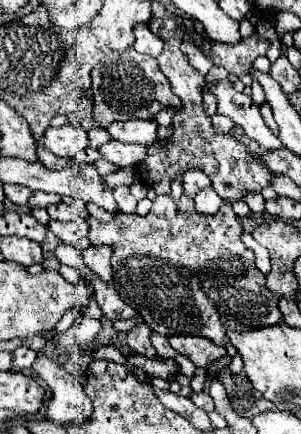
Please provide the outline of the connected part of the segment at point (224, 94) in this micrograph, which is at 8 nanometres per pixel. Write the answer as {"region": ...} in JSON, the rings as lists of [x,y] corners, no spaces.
{"region":[[[228,79],[220,81],[212,93],[218,97],[218,113],[230,117],[236,125],[240,125],[244,133],[264,151],[284,149],[280,139],[264,125],[258,105],[246,93],[238,93]]]}

